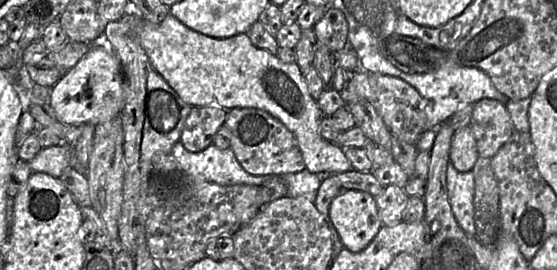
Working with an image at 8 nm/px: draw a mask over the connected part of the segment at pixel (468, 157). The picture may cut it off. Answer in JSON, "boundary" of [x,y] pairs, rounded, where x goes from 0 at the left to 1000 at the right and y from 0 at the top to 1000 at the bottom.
{"boundary":[[[842,463],[817,485],[806,585],[819,630],[824,637],[846,633],[858,581],[855,519]]]}

